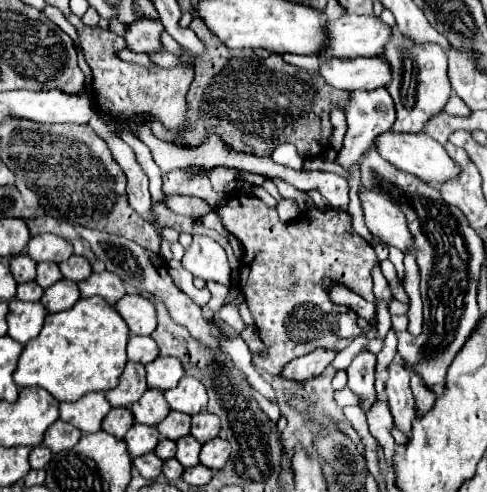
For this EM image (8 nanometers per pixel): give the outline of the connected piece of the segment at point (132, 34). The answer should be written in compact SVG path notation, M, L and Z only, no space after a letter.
M137 20L129 24L127 28L127 38L125 40L127 48L135 52L147 52L147 54L159 54L165 52L161 40L161 33L165 30L159 20Z

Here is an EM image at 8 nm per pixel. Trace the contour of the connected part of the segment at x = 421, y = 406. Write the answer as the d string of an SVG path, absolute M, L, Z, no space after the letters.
M413 374L411 376L411 390L413 390L413 396L415 396L415 410L417 410L417 416L421 416L425 410L429 410L435 402L435 394L423 386L423 380Z

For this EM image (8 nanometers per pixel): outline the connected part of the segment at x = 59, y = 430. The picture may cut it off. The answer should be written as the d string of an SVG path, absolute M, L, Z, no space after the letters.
M57 420L55 424L51 424L51 428L47 428L41 444L51 448L51 452L61 452L61 450L73 448L79 442L79 438L81 438L79 428L75 428L73 424L67 424L63 420Z

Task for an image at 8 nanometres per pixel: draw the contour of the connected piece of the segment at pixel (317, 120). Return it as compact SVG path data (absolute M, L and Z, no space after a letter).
M195 18L195 34L205 42L207 50L195 62L195 80L191 82L187 94L189 128L185 132L187 138L183 138L187 144L195 148L197 144L201 144L207 132L217 132L235 150L251 152L257 156L269 156L271 150L283 142L295 144L299 156L319 156L331 146L331 104L345 108L347 96L351 96L351 92L339 92L337 88L323 84L323 76L319 76L317 72L307 72L303 68L287 64L281 60L281 56L257 58L251 50L231 50L217 36L211 36L211 32L207 32L207 26L199 18Z

